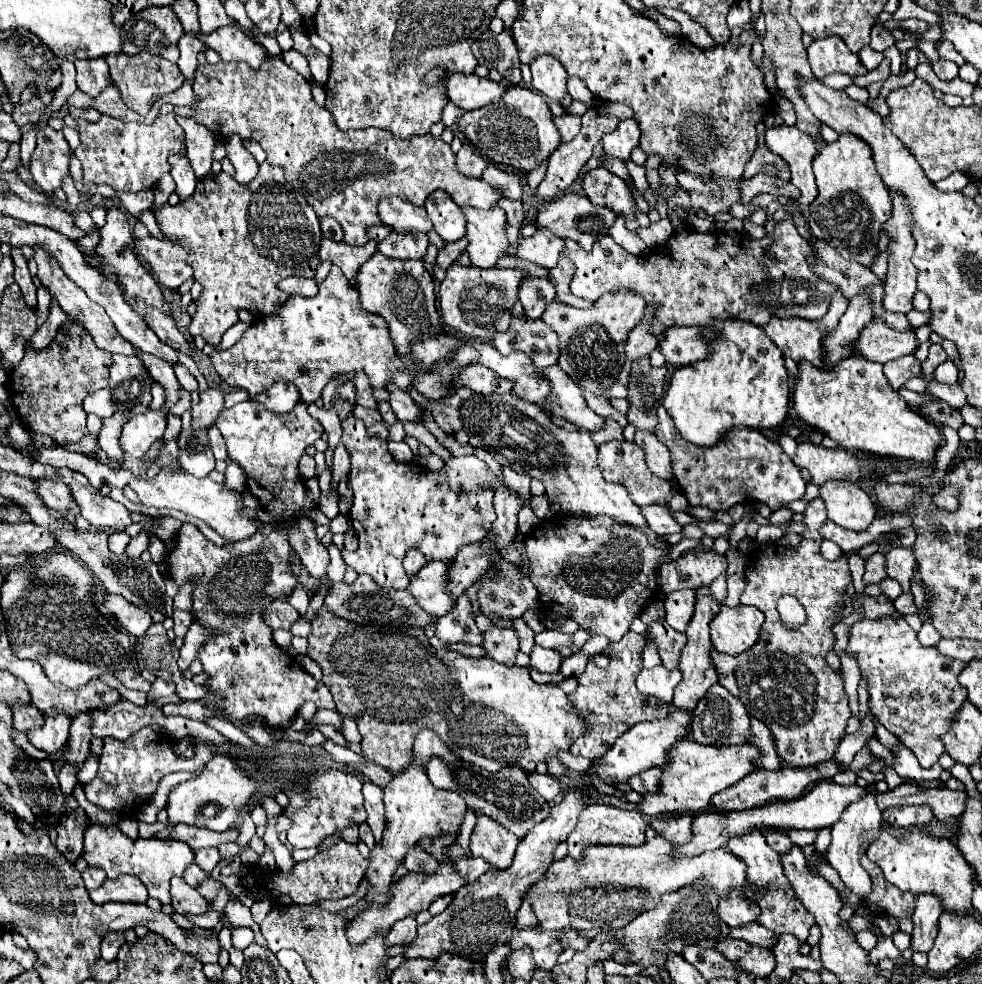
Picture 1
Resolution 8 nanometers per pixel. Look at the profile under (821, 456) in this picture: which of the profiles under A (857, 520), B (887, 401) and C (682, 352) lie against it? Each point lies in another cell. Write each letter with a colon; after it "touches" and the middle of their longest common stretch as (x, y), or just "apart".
A: touches (838, 479)
B: touches (844, 448)
C: apart

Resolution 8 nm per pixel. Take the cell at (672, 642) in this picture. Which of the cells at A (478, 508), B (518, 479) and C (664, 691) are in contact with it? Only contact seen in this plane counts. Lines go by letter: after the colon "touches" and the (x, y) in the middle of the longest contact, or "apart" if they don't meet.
A: apart
B: apart
C: touches (667, 667)

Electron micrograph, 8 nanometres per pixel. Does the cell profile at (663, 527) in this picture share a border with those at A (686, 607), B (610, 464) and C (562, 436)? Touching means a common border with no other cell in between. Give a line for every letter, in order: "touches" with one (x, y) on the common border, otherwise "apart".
A: apart
B: touches (648, 504)
C: touches (646, 523)

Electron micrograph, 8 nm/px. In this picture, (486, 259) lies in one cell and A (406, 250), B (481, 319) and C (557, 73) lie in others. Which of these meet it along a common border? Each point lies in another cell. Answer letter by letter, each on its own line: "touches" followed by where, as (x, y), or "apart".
A: apart
B: touches (481, 267)
C: apart

